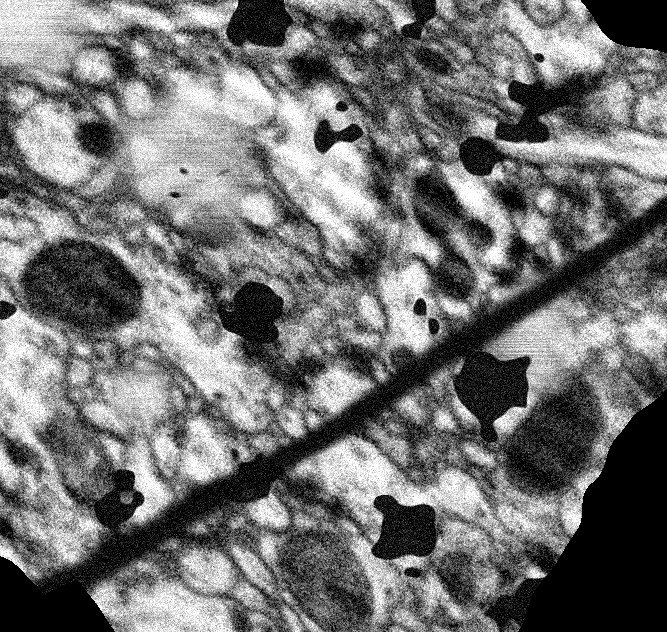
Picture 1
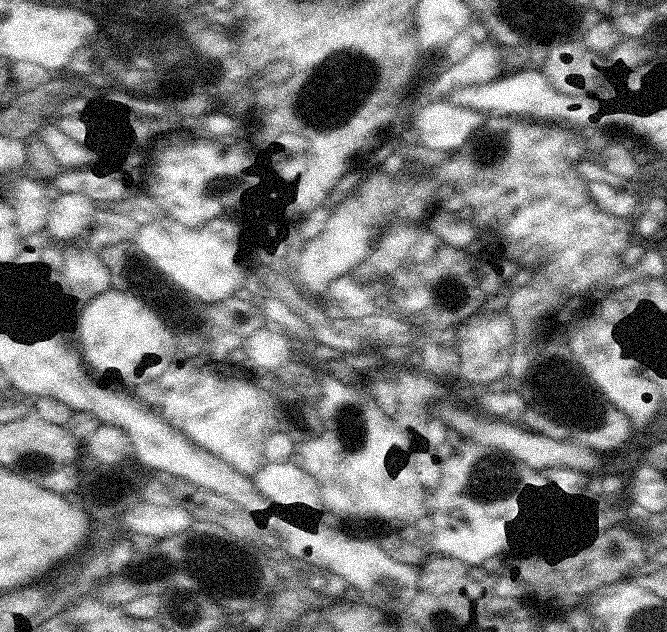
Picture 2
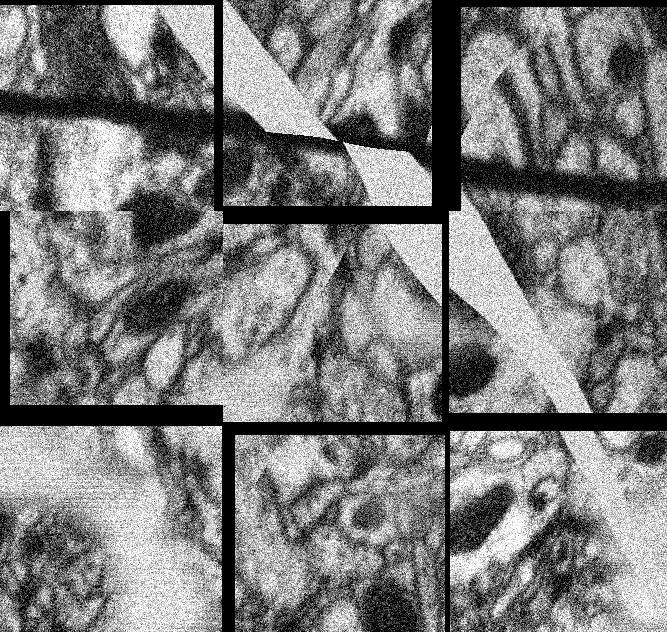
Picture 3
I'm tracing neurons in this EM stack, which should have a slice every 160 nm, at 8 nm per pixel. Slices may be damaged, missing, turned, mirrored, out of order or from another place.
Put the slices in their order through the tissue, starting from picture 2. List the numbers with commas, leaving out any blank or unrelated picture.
2, 3, 1

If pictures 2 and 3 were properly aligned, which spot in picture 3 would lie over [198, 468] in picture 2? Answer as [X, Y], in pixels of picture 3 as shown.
[594, 209]

